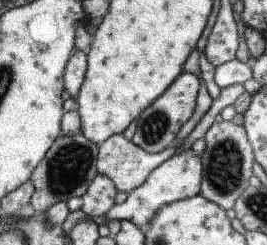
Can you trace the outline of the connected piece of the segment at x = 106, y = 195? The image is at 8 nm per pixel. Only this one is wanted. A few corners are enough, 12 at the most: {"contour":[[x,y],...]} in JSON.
{"contour":[[95,175],[82,196],[87,218],[107,214],[118,190],[109,178]]}

